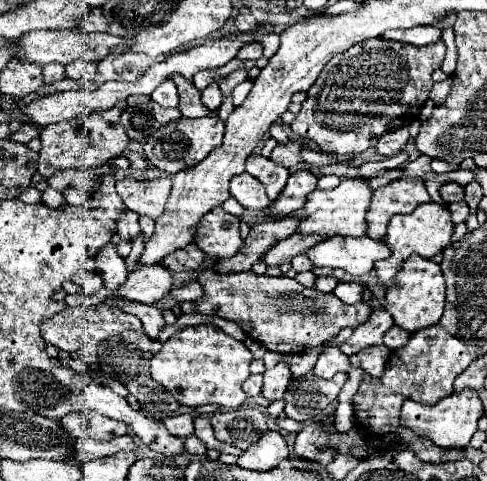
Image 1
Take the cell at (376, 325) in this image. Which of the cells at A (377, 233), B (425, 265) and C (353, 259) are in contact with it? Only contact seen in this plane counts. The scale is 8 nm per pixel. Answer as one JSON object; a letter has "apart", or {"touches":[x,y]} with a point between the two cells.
{"A":"apart","B":{"touches":[389,314]},"C":"apart"}

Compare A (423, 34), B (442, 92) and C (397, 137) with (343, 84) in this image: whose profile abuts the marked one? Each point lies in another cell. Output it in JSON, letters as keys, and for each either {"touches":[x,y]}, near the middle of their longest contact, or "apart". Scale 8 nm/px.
{"A":{"touches":[411,43]},"B":{"touches":[430,90]},"C":{"touches":[393,128]}}

